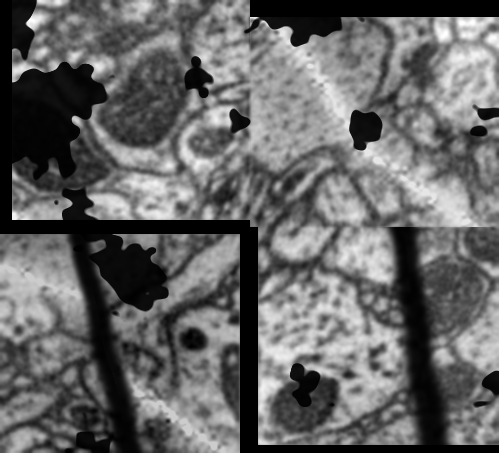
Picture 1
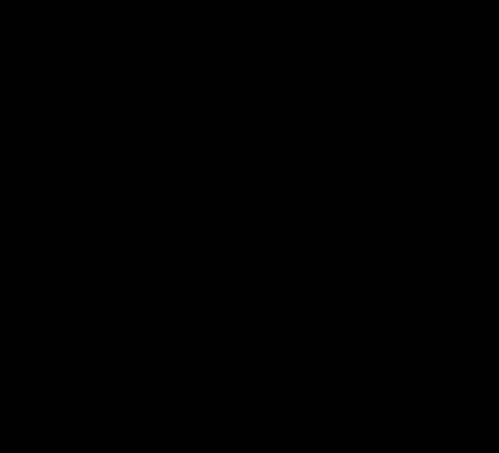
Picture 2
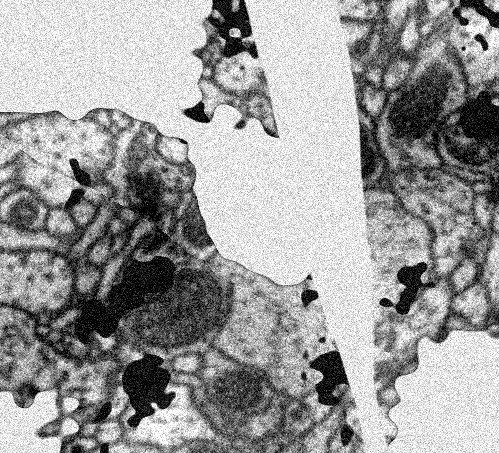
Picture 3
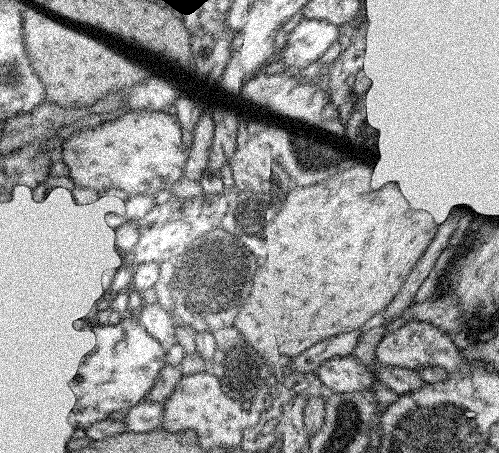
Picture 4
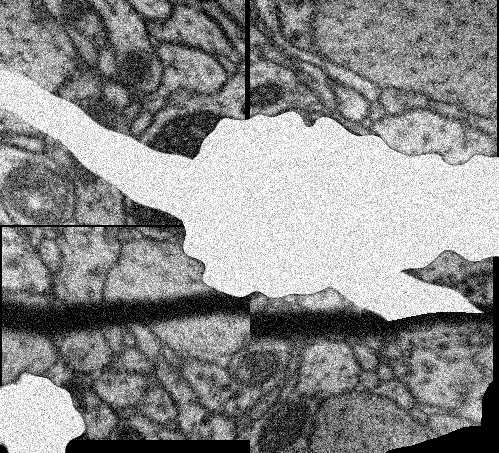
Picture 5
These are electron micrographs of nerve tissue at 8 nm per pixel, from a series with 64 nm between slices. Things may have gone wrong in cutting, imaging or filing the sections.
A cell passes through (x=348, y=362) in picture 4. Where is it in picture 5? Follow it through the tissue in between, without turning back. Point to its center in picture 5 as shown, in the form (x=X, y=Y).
(x=117, y=390)

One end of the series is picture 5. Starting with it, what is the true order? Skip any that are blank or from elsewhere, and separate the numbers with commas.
5, 3, 1, 4

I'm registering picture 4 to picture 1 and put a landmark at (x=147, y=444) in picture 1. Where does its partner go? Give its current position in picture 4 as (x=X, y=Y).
(x=192, y=191)

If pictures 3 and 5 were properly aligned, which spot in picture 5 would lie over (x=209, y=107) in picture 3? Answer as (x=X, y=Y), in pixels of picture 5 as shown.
(x=233, y=102)

